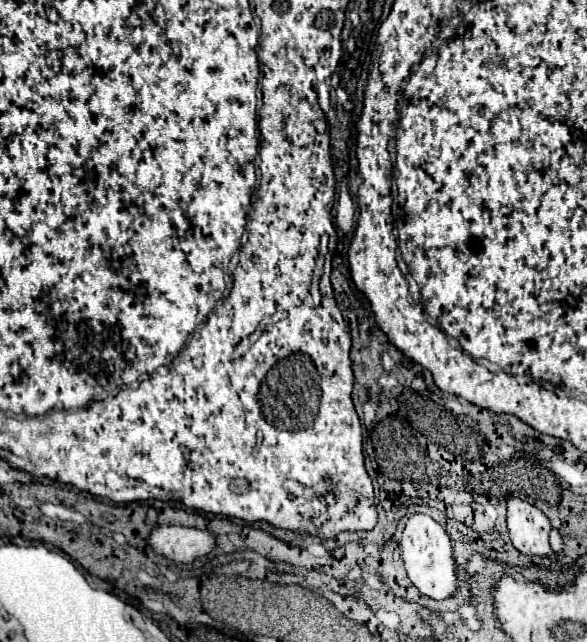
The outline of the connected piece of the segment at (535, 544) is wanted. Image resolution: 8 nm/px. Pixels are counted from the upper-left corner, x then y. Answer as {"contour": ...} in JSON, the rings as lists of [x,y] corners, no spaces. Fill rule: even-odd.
{"contour":[[[510,498],[507,500],[507,529],[513,546],[526,556],[542,556],[556,562],[562,562],[562,556],[556,552],[564,550],[562,534],[554,528],[550,532],[550,520],[532,504]],[[550,532],[550,542],[548,542]]]}

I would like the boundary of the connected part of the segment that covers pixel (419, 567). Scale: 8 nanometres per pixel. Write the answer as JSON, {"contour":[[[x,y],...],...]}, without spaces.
{"contour":[[[426,514],[410,516],[400,538],[400,550],[408,577],[420,594],[432,600],[444,600],[458,594],[458,564],[452,554],[452,540],[442,524]]]}

